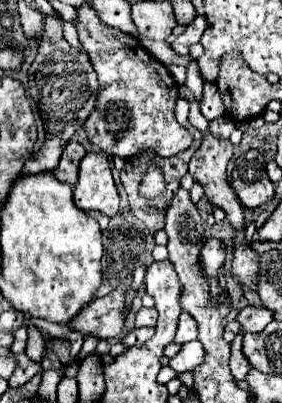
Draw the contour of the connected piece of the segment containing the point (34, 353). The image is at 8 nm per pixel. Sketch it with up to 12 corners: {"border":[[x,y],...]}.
{"border":[[27,324],[27,356],[41,362],[45,340],[41,332]]}

